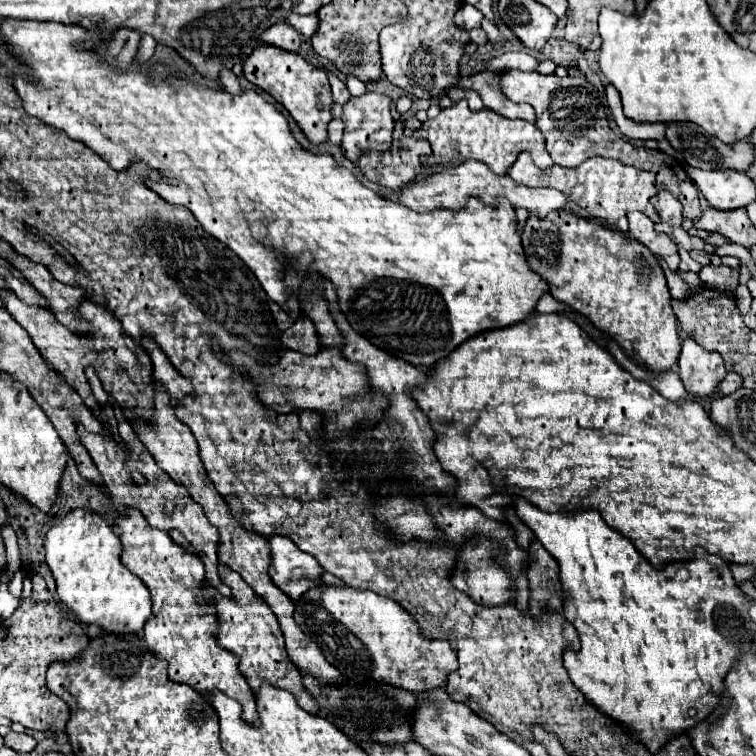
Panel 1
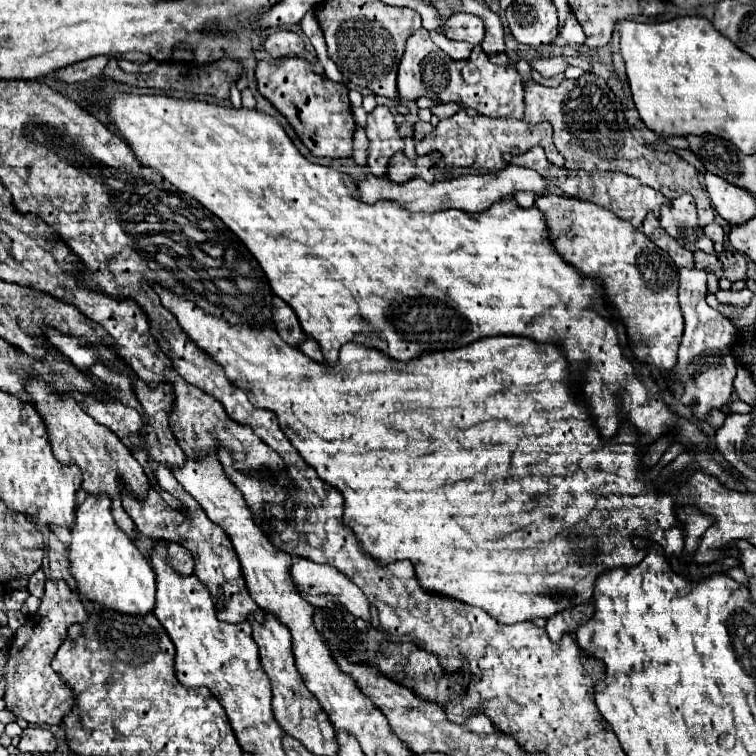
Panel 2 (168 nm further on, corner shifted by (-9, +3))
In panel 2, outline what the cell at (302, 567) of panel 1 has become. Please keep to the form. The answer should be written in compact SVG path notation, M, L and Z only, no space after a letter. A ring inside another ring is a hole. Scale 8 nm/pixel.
M297 558L293 568L291 568L291 576L293 576L293 582L295 582L297 590L301 592L301 596L307 602L311 602L313 606L327 606L327 604L337 602L356 618L362 618L364 621L370 622L370 604L368 599L365 598L365 594L349 578L345 578L341 572L337 572L333 566L315 564L311 560Z

